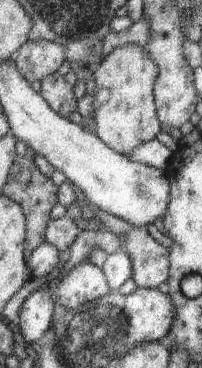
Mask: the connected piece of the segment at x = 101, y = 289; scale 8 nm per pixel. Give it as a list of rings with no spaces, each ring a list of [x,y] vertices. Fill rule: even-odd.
[[[89,260],[71,268],[62,278],[55,292],[51,292],[56,304],[76,310],[84,302],[92,302],[112,293],[107,278],[100,267]]]

